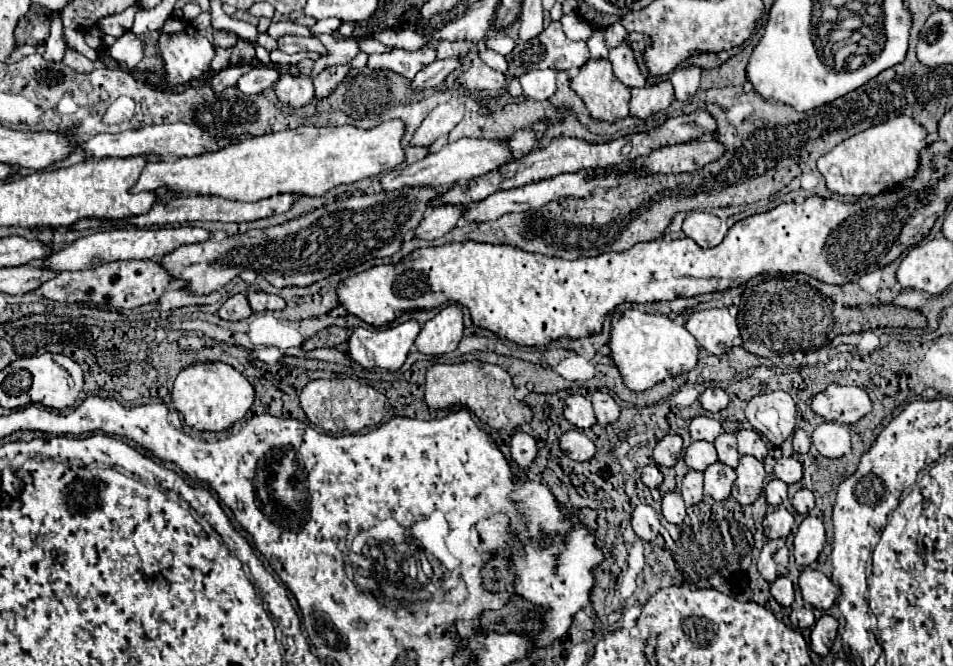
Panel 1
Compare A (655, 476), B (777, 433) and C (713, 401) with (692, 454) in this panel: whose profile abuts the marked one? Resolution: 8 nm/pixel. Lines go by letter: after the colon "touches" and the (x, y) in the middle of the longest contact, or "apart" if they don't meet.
A: apart
B: apart
C: apart

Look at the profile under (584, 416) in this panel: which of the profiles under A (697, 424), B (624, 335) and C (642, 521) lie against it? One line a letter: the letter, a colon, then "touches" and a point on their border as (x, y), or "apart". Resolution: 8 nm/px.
A: apart
B: apart
C: apart

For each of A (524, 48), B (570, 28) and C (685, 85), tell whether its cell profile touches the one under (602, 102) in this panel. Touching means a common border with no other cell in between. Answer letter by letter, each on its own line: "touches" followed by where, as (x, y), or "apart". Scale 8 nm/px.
A: touches (581, 65)
B: apart
C: apart

